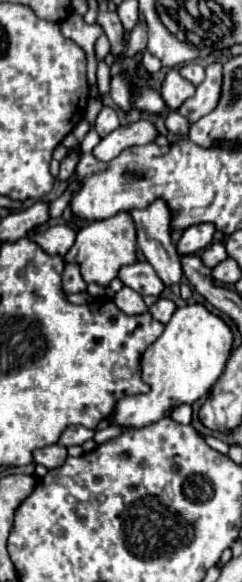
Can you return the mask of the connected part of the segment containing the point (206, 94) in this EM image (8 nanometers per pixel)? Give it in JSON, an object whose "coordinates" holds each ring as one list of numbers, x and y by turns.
{"coordinates":[[210,64,206,66,206,78,196,88,196,94,182,102,178,112,188,118,188,122,196,122,212,108,216,108,216,100,220,98,220,76,222,76,222,64]]}

